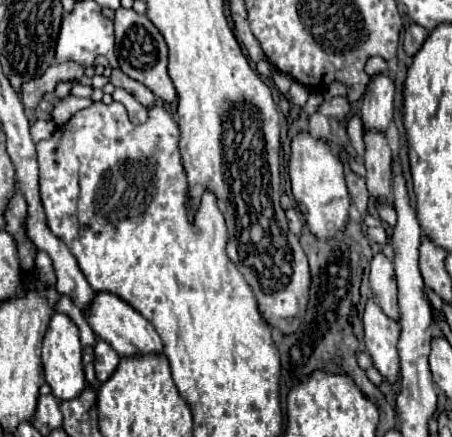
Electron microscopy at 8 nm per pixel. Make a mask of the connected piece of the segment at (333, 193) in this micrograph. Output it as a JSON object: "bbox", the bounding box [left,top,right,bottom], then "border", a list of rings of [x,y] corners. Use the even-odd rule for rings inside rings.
{"bbox":[290,132,348,238],"border":[[[298,132],[292,138],[290,146],[290,182],[292,182],[292,194],[296,198],[296,204],[310,228],[310,232],[318,238],[328,238],[344,226],[348,218],[348,190],[344,182],[344,170],[342,162],[336,154],[332,154],[330,146],[324,140],[318,140],[310,136],[310,132]]]}

